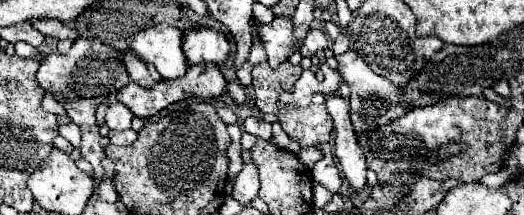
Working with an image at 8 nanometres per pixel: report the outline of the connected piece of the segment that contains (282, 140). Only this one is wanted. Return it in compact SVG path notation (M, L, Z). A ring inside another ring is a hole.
M277 122L273 124L273 142L275 142L279 148L289 150L289 152L293 152L293 154L299 154L299 152L301 152L301 146L295 146L295 142L283 132L283 128L281 128Z

